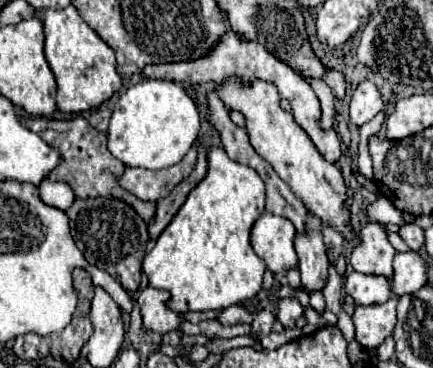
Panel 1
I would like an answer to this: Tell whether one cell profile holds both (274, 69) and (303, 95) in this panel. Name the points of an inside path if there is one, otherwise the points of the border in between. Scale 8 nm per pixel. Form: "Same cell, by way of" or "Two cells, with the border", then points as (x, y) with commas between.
Same cell, by way of (287, 81)

